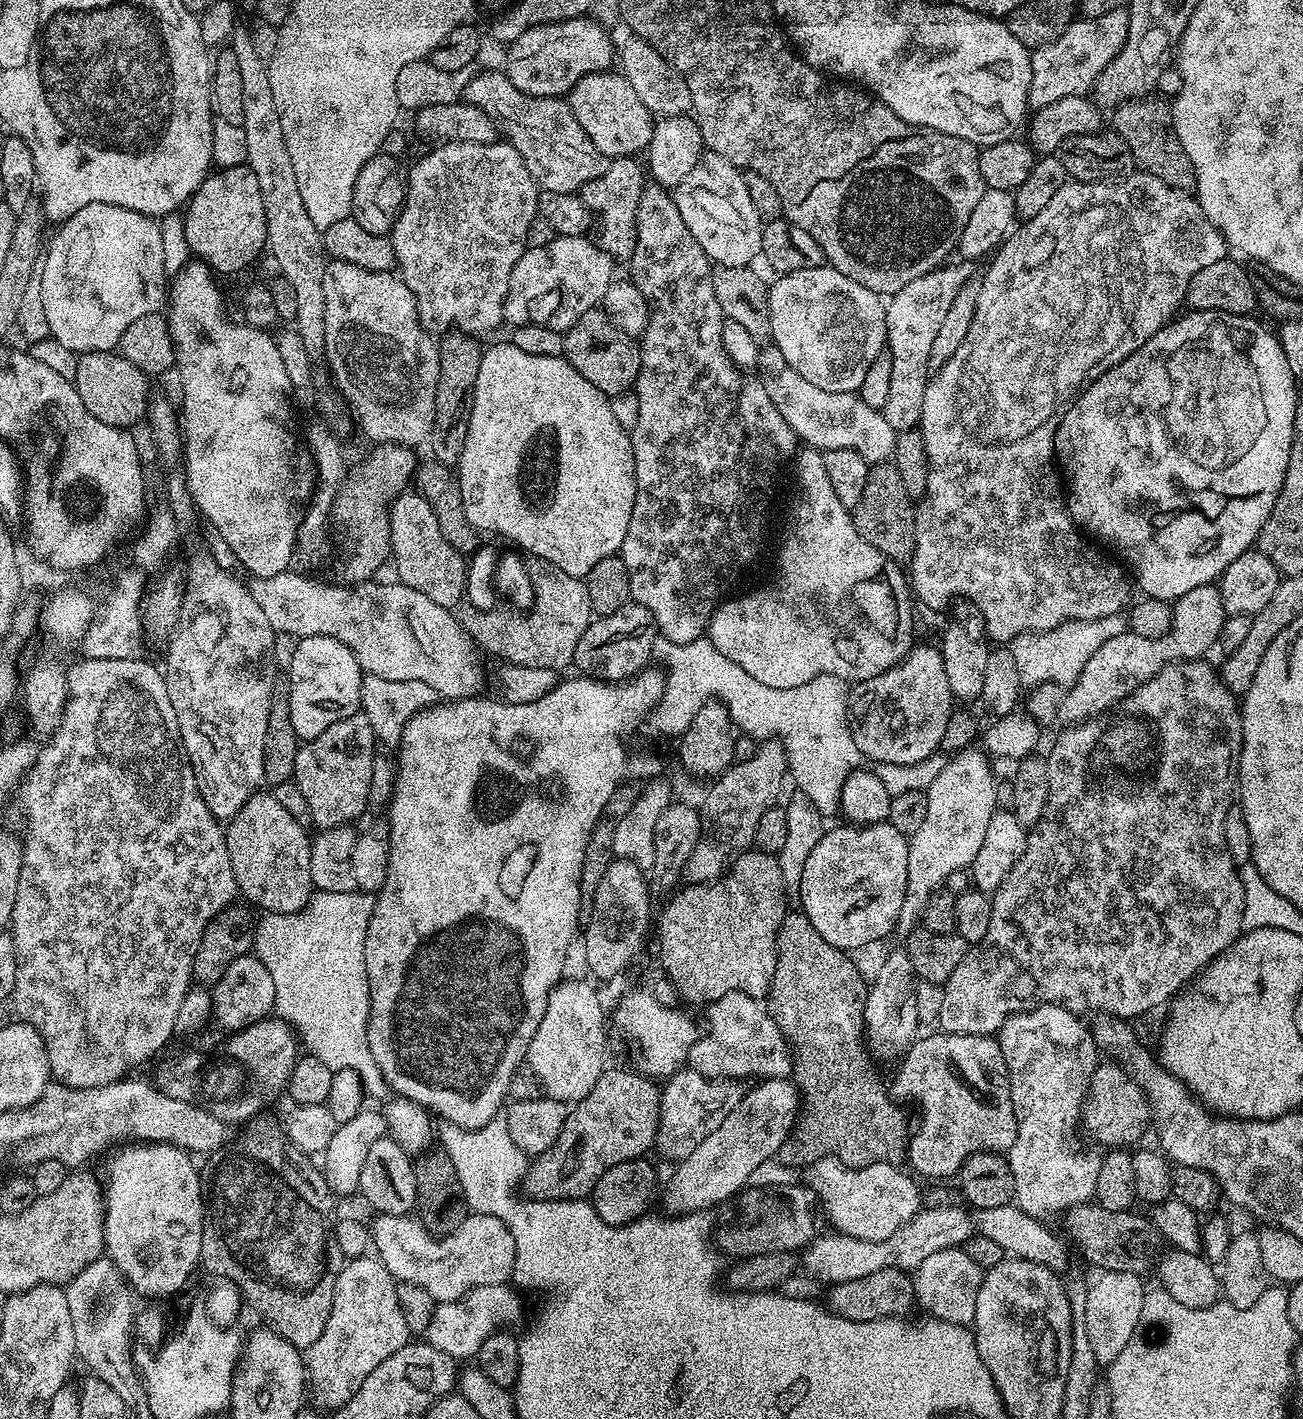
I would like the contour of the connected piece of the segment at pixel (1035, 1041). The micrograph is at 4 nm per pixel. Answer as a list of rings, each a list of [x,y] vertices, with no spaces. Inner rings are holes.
[[[1037,1004],[1023,1012],[1015,1012],[1010,1018],[1006,1018],[1006,1022],[1002,1025],[998,1033],[1000,1041],[1000,1049],[1002,1050],[1002,1058],[1006,1062],[1006,1070],[1008,1071],[1008,1081],[1010,1082],[1010,1098],[1014,1106],[1014,1118],[1018,1122],[1018,1134],[1014,1138],[1014,1146],[1008,1149],[1006,1159],[1009,1164],[1010,1174],[1013,1175],[1013,1197],[1014,1204],[1021,1208],[1026,1214],[1034,1217],[1041,1222],[1048,1222],[1051,1216],[1059,1217],[1068,1211],[1075,1204],[1086,1204],[1093,1199],[1094,1196],[1094,1164],[1088,1161],[1082,1153],[1076,1149],[1076,1144],[1072,1141],[1072,1131],[1078,1128],[1080,1124],[1080,1107],[1084,1104],[1084,1095],[1090,1086],[1090,1078],[1094,1074],[1098,1063],[1098,1049],[1094,1038],[1092,1037],[1089,1025],[1074,1015],[1070,1010],[1066,1010],[1062,1006],[1054,1006],[1053,1004]]]

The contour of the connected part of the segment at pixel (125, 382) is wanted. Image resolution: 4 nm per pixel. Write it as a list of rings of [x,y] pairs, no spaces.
[[[119,351],[85,352],[75,361],[74,383],[82,406],[94,414],[94,418],[106,422],[106,426],[118,426],[125,430],[135,429],[135,424],[148,414],[150,376],[130,362]]]

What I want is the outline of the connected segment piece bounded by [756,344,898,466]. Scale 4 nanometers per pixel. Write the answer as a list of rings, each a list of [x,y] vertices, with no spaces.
[[[773,344],[765,345],[759,351],[756,376],[766,394],[769,395],[770,402],[777,407],[778,414],[785,418],[786,424],[794,430],[797,439],[807,447],[815,448],[819,452],[852,449],[860,454],[870,466],[887,463],[891,459],[898,434],[886,421],[883,411],[867,406],[857,393],[826,391],[811,385],[790,366],[782,352]]]

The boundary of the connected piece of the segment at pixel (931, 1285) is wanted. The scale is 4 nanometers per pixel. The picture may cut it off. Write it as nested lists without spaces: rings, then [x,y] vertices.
[[[963,1247],[946,1248],[925,1258],[911,1273],[912,1289],[916,1295],[916,1304],[928,1311],[933,1320],[945,1320],[951,1324],[971,1325],[976,1318],[978,1290],[984,1280],[984,1272],[964,1252]]]

